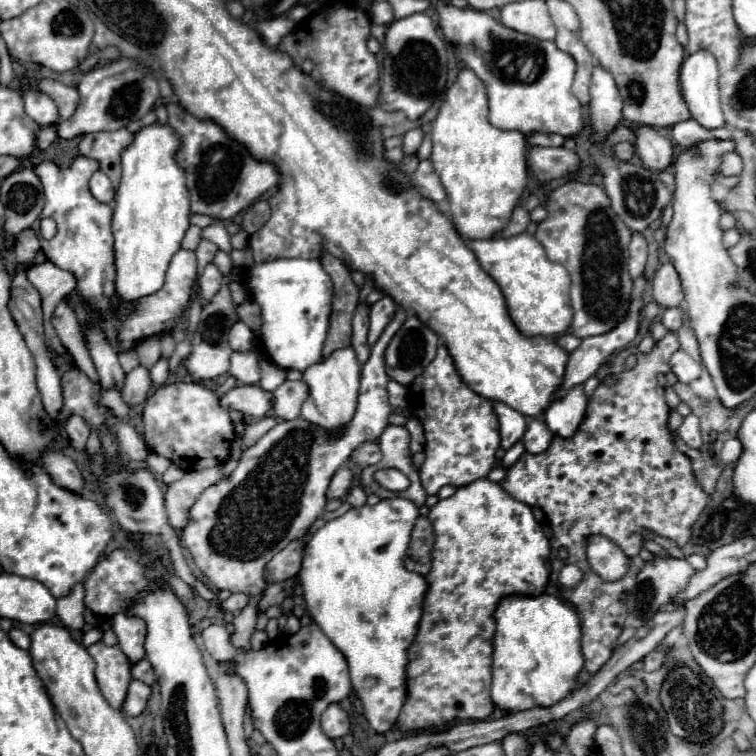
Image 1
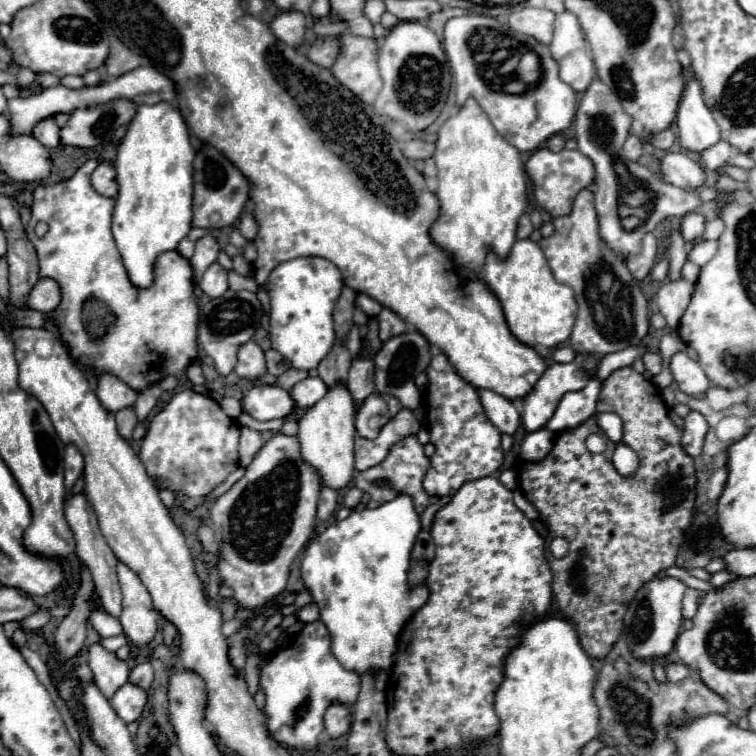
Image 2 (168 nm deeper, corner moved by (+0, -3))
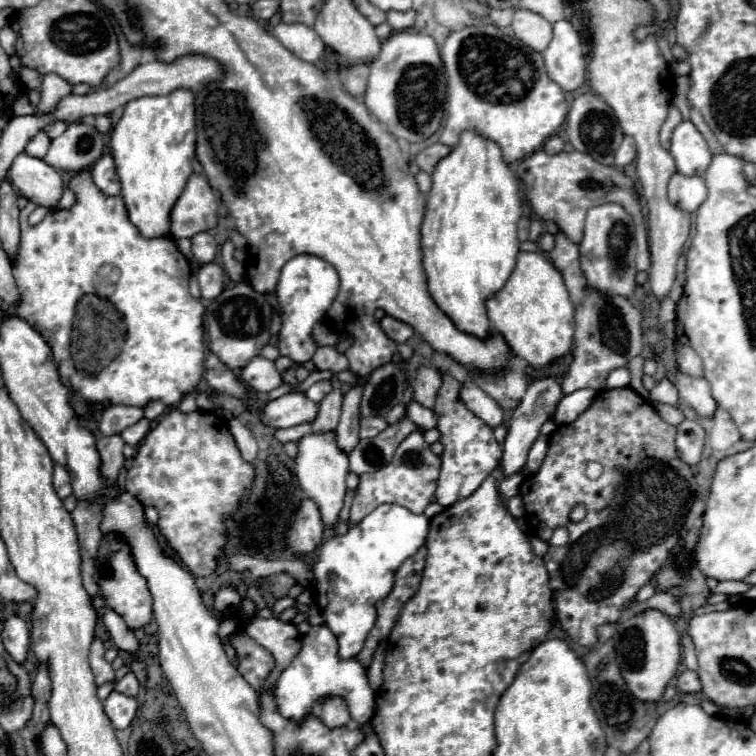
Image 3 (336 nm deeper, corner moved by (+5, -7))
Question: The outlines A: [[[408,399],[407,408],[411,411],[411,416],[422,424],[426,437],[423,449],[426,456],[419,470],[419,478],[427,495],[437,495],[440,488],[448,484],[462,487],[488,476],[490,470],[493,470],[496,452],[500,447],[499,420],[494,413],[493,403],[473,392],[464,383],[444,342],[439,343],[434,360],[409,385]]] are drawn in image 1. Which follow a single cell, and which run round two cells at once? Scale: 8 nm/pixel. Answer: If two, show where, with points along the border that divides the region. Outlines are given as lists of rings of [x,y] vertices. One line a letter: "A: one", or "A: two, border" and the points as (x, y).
A: one

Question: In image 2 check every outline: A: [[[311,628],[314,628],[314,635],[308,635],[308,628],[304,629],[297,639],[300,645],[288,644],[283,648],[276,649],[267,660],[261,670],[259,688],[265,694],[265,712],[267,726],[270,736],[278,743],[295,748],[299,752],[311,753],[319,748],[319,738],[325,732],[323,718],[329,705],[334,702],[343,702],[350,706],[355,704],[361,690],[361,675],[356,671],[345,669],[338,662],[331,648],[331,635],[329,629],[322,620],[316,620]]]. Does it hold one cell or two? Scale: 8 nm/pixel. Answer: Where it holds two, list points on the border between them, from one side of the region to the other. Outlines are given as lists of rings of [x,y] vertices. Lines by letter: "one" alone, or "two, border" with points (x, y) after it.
A: one

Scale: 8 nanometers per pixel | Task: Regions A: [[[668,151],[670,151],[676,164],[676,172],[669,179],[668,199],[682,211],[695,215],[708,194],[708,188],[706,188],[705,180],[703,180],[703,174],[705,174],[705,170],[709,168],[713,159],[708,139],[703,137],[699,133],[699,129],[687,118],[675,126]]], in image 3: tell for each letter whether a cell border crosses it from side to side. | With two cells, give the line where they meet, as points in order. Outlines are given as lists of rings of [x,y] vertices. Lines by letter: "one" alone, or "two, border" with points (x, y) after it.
A: two, border (676, 172), (680, 172), (683, 175), (702, 176)

